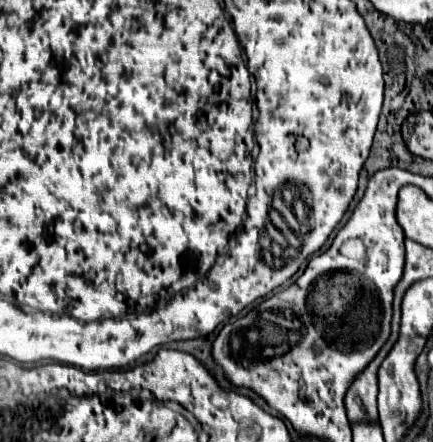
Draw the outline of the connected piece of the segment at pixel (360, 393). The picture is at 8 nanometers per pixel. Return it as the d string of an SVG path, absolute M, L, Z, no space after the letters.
M385 344L377 358L367 366L367 370L363 370L357 378L357 382L353 382L353 386L349 388L349 394L345 398L345 406L347 406L347 414L351 422L365 422L365 424L373 424L379 420L377 414L377 370L381 366L381 362L385 360L385 354L389 354L391 346Z

